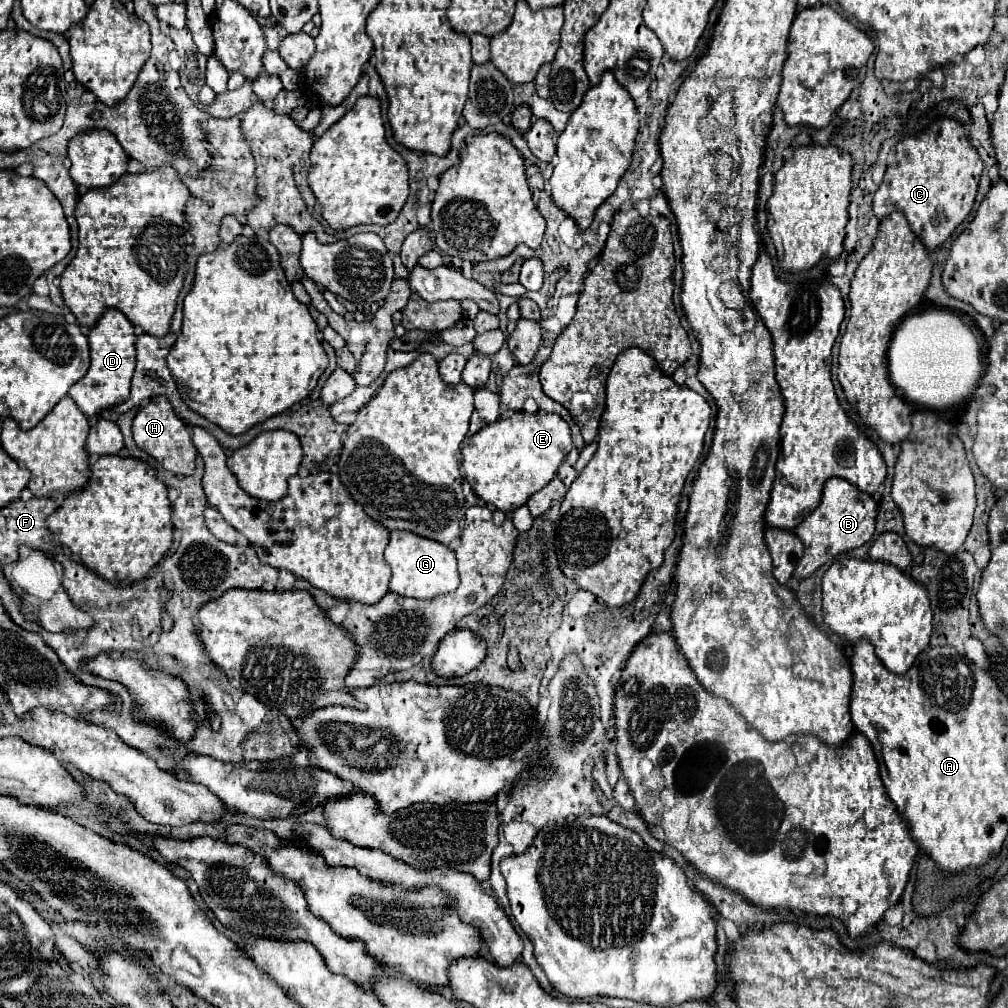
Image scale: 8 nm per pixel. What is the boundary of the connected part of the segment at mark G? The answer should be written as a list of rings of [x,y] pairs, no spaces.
[[[390,531],[390,543],[386,547],[384,559],[392,567],[390,591],[402,597],[432,599],[436,595],[452,593],[460,585],[458,561],[454,557],[454,551],[438,541],[408,531]]]

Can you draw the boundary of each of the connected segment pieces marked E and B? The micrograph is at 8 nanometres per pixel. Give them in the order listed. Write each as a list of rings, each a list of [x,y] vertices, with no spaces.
[[[516,411],[510,417],[502,417],[496,423],[484,425],[462,447],[462,463],[466,467],[466,481],[476,495],[508,513],[522,507],[536,491],[544,489],[558,467],[566,461],[572,449],[570,427],[556,413],[538,411],[534,415]]]
[[[830,477],[824,485],[820,505],[812,511],[810,517],[806,517],[804,523],[796,527],[796,535],[804,543],[804,555],[794,575],[802,579],[810,577],[826,561],[832,561],[840,553],[862,547],[866,541],[870,541],[874,535],[874,527],[876,527],[876,513],[878,513],[878,505],[868,493],[852,487],[848,481],[840,477],[838,479]]]

